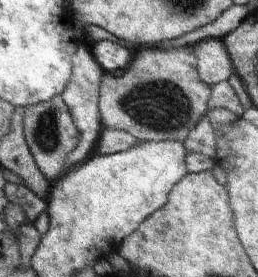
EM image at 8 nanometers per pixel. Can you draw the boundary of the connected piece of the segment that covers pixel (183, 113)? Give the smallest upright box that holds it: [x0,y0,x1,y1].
[99,47,211,143]

